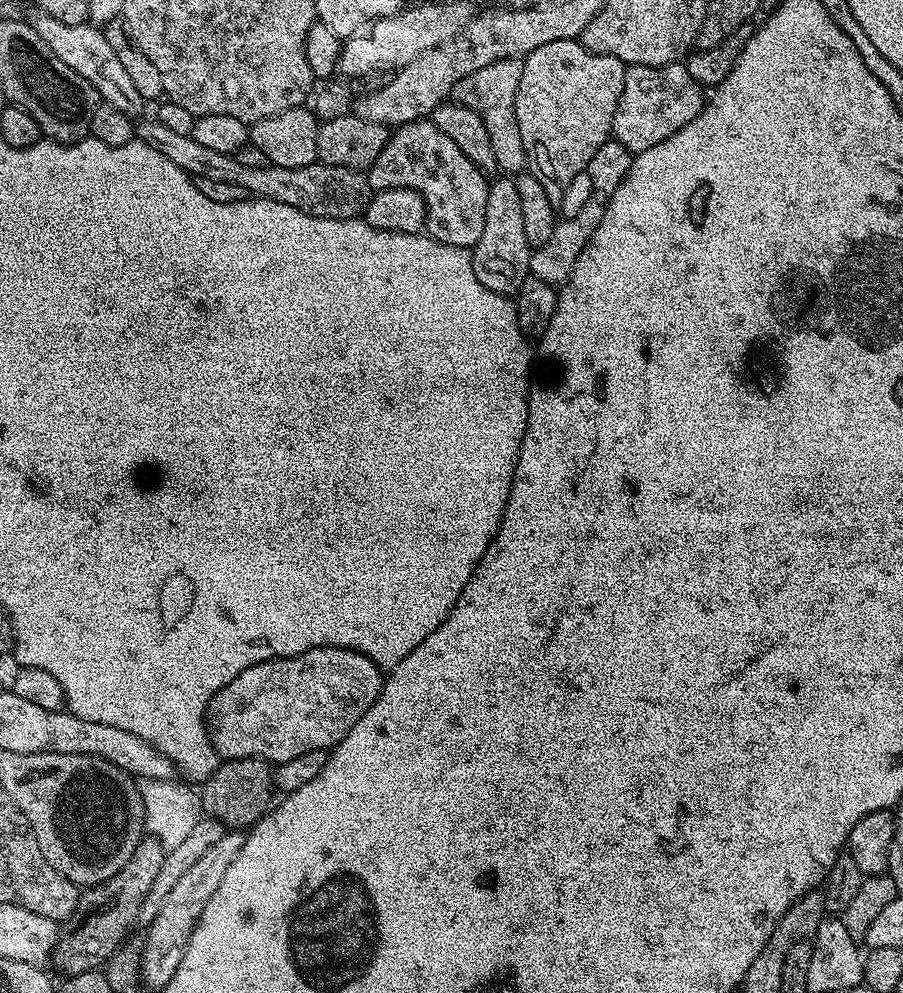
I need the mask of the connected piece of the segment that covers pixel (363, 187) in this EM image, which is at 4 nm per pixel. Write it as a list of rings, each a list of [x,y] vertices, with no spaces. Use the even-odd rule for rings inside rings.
[[[141,119],[135,125],[135,137],[144,144],[153,146],[154,150],[158,150],[160,154],[166,155],[166,158],[190,176],[215,178],[218,181],[242,186],[253,197],[276,200],[286,206],[294,206],[308,216],[354,220],[363,217],[364,210],[374,195],[367,175],[364,172],[356,172],[352,168],[330,166],[319,162],[301,168],[276,165],[244,166],[237,157],[224,155],[218,150],[199,145],[192,136],[177,134],[174,130],[167,129],[158,119],[143,120]]]

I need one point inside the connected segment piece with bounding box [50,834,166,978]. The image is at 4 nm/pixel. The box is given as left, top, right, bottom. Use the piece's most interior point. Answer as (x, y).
(106, 910)

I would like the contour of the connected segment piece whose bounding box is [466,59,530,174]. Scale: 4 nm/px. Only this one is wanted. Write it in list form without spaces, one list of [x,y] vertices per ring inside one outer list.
[[[519,59],[490,62],[490,66],[482,66],[482,70],[469,76],[466,81],[467,103],[479,112],[482,122],[486,122],[486,134],[490,134],[490,146],[494,146],[497,169],[504,174],[519,174],[530,164],[516,117],[518,82],[522,82],[522,63]]]

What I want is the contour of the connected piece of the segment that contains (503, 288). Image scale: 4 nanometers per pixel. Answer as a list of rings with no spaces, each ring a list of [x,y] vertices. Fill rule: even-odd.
[[[493,179],[488,185],[486,226],[482,226],[482,238],[478,238],[471,254],[472,264],[482,284],[491,292],[504,294],[519,288],[520,283],[530,274],[528,263],[532,257],[532,248],[526,242],[526,230],[522,226],[522,201],[515,179],[500,179],[504,180]]]

